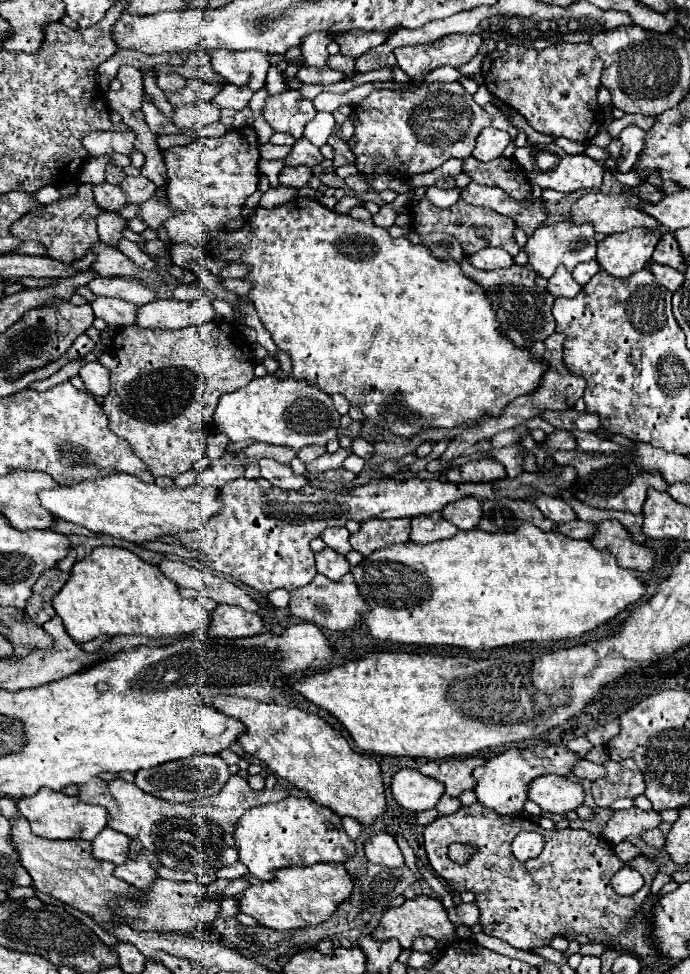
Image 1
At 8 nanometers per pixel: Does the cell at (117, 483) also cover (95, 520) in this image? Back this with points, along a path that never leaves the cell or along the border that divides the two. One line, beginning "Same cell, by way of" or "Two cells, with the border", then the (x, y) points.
Same cell, by way of (97, 498)

